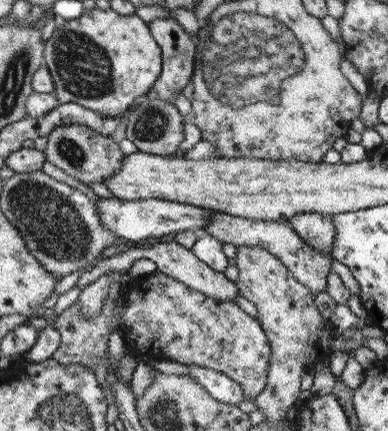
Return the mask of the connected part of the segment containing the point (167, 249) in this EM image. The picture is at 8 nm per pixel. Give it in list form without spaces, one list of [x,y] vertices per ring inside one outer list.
[[[163,241],[156,243],[157,245],[149,246],[144,244],[124,246],[122,252],[117,256],[113,256],[110,259],[103,260],[98,265],[88,271],[84,272],[79,278],[75,286],[80,289],[86,288],[91,282],[94,282],[99,278],[101,274],[105,272],[113,271],[125,271],[129,270],[131,265],[137,259],[151,259],[153,263],[156,263],[157,271],[175,278],[177,281],[184,283],[187,287],[204,293],[207,297],[216,300],[227,300],[235,302],[236,297],[239,295],[236,282],[231,282],[224,273],[219,273],[211,269],[206,263],[203,263],[197,258],[189,249],[181,247],[177,242]]]

